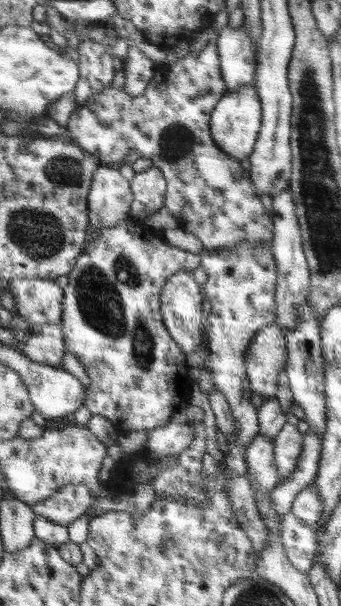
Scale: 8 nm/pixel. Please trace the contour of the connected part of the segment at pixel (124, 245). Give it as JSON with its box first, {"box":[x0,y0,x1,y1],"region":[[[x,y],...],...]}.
{"box":[61,215,200,434],"region":[[[131,215],[123,222],[118,222],[115,226],[108,226],[102,228],[100,232],[96,232],[90,240],[85,243],[85,249],[77,256],[75,265],[71,270],[70,281],[64,289],[64,303],[62,306],[61,326],[64,334],[64,343],[66,350],[73,353],[79,362],[84,366],[87,376],[91,382],[86,388],[86,397],[84,406],[86,406],[93,415],[101,415],[108,418],[115,430],[119,434],[127,434],[131,432],[146,431],[156,429],[157,427],[166,425],[176,409],[181,403],[188,403],[189,390],[194,383],[190,377],[190,368],[186,359],[186,354],[179,348],[179,345],[169,336],[166,326],[162,321],[162,314],[160,313],[160,294],[163,291],[165,281],[169,277],[173,277],[179,271],[192,272],[195,268],[200,266],[200,255],[183,250],[182,248],[167,244],[167,241],[161,236],[161,231],[154,230],[150,226],[145,225],[142,221],[133,219]]]}

